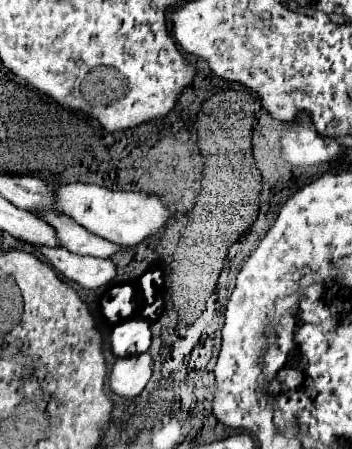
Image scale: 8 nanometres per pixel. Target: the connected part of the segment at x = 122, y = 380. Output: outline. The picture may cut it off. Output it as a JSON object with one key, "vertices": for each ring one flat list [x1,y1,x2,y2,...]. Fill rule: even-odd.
{"vertices":[[145,352,133,358,119,358,111,370,109,384,115,394,135,398,141,394,149,378,151,378,151,356]]}

